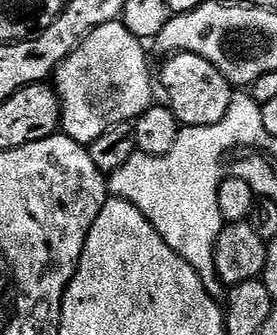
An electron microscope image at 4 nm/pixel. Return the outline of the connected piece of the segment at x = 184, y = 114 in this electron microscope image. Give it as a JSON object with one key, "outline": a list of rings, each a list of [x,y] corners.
{"outline":[[[174,54],[168,62],[158,70],[158,82],[164,85],[166,105],[174,112],[181,127],[209,126],[218,124],[226,116],[232,103],[234,87],[232,83],[210,64],[210,60],[202,60],[197,54]]]}

